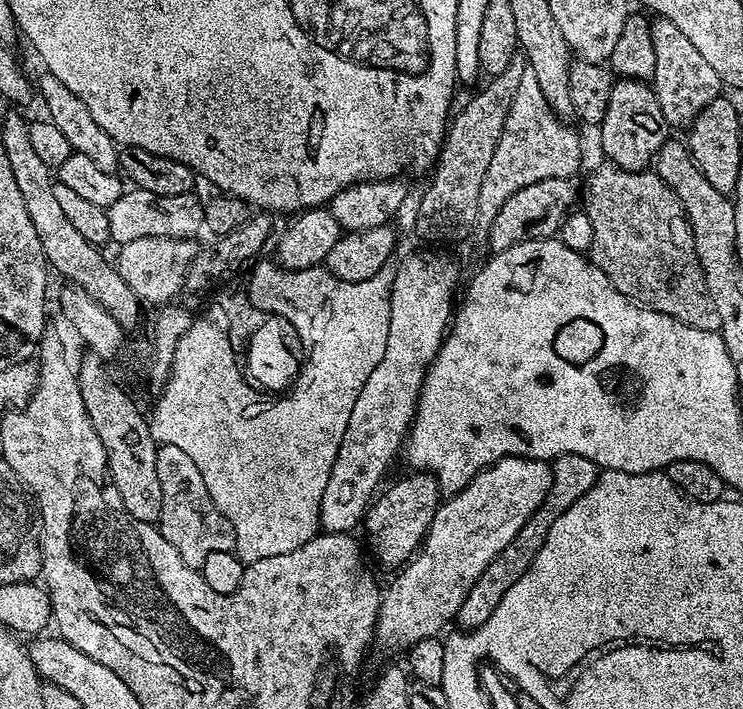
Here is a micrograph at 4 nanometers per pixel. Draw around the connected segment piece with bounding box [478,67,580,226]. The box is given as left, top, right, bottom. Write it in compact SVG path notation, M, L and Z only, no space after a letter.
M528 68L524 73L518 90L515 91L514 102L510 105L509 114L506 115L505 128L498 139L494 158L487 167L486 178L482 181L482 190L478 197L480 207L479 223L487 226L498 214L498 210L510 194L522 190L522 186L530 186L530 182L542 182L542 178L572 178L580 168L580 136L572 128L567 128L565 121L557 116L556 112L546 102L546 94L538 86L538 77L534 70Z

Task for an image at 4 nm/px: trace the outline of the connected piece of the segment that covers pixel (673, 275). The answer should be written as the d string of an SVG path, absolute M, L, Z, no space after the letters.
M604 162L601 168L593 170L582 196L582 204L594 226L590 259L604 271L606 278L610 278L622 295L629 296L641 308L661 312L686 326L694 326L703 332L719 332L718 310L714 307L714 298L710 298L706 290L692 227L688 225L688 217L684 215L678 194L662 182L656 171L631 172L614 163Z

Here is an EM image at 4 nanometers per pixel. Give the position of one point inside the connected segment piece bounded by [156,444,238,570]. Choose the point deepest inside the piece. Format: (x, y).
(191, 521)

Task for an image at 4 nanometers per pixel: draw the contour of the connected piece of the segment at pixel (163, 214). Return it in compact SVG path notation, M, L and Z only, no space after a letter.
M129 187L109 206L110 241L119 246L126 242L135 242L138 238L189 238L195 237L196 231L204 228L204 205L201 197L186 194L150 194L150 190Z

